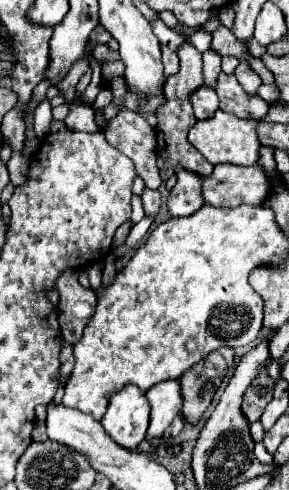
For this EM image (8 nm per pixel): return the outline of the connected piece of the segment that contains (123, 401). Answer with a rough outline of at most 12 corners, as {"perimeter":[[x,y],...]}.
{"perimeter":[[136,384],[112,396],[102,426],[134,450],[146,438],[150,402]]}

